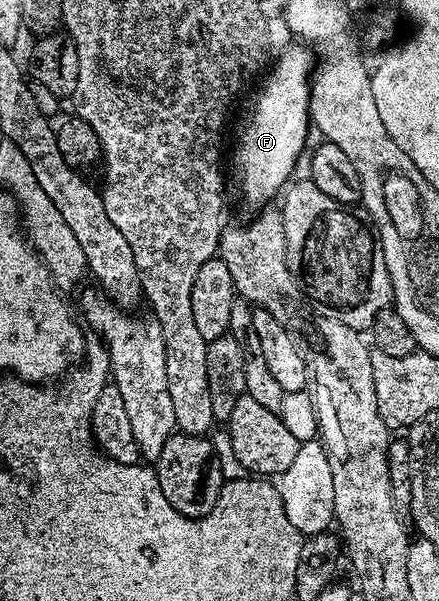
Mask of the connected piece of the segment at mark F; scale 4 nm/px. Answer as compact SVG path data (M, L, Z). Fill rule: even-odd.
M293 43L278 57L278 66L265 74L266 82L258 93L258 102L250 113L250 118L242 125L238 133L239 145L234 149L234 169L238 172L238 185L242 188L242 197L250 205L266 207L270 201L285 190L288 182L294 177L294 168L299 157L303 156L306 145L306 132L311 132L310 120L310 83L312 70L316 61L310 58L311 50L305 44Z

